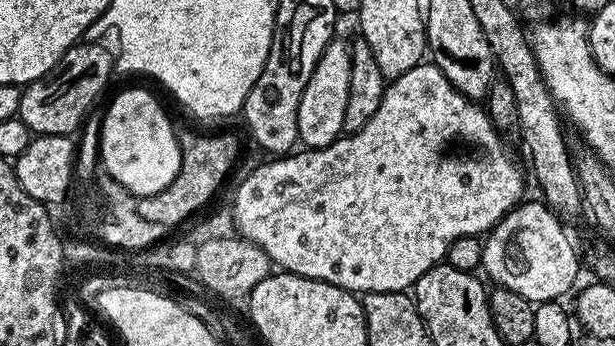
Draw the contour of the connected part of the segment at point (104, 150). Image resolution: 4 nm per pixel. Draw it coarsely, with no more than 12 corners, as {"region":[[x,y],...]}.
{"region":[[145,88],[108,104],[102,169],[137,198],[182,164],[177,130]]}

